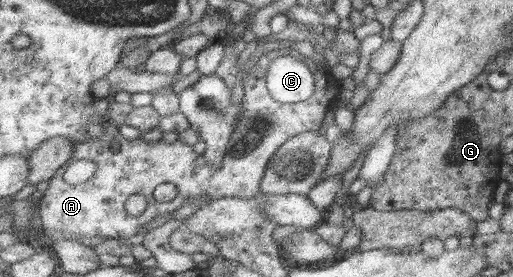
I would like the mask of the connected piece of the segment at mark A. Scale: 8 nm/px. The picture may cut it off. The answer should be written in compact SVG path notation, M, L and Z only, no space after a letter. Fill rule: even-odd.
M282 47L262 54L256 61L256 64L251 68L251 71L243 82L243 87L239 91L244 112L238 121L238 128L235 130L234 136L230 139L230 143L226 147L226 156L222 163L222 168L215 169L209 165L206 157L199 153L195 153L192 145L177 139L172 143L164 143L162 141L145 141L139 139L127 139L122 133L117 132L107 134L103 131L99 140L89 138L85 143L79 145L73 152L70 162L79 161L79 159L92 159L98 162L97 173L85 183L81 185L71 185L64 178L65 167L59 168L59 171L43 186L43 197L41 200L40 217L43 229L46 236L53 237L57 243L60 241L77 241L72 240L70 236L76 237L101 237L101 238L119 238L127 239L141 232L142 227L153 221L154 219L168 218L170 215L179 210L187 202L213 202L225 197L238 198L241 200L249 200L257 197L261 190L262 179L264 178L269 160L274 156L274 153L284 144L287 143L293 136L299 134L325 129L325 123L328 112L331 110L331 105L338 99L343 81L334 76L327 68L321 68L316 64L313 57L299 56L308 66L314 71L316 77L315 93L307 100L295 104L277 102L271 95L267 83L267 72L275 59L279 56L286 55L288 50ZM118 141L120 148L116 153L111 149L111 143ZM157 185L174 185L178 188L177 195L168 199L164 203L155 201L153 191ZM141 194L146 196L148 206L145 212L138 217L132 217L125 209L125 203L131 195Z

